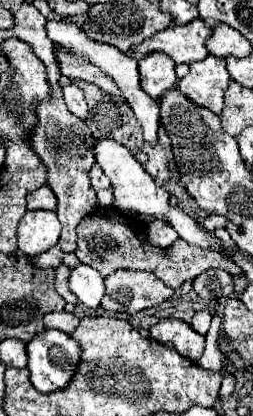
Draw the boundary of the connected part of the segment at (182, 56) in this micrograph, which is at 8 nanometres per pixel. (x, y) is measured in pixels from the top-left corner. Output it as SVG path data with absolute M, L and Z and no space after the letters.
M201 17L183 27L169 27L161 33L155 33L149 41L143 41L129 55L143 57L153 51L167 53L175 63L193 63L209 55L205 43L211 37L213 27L209 27Z

